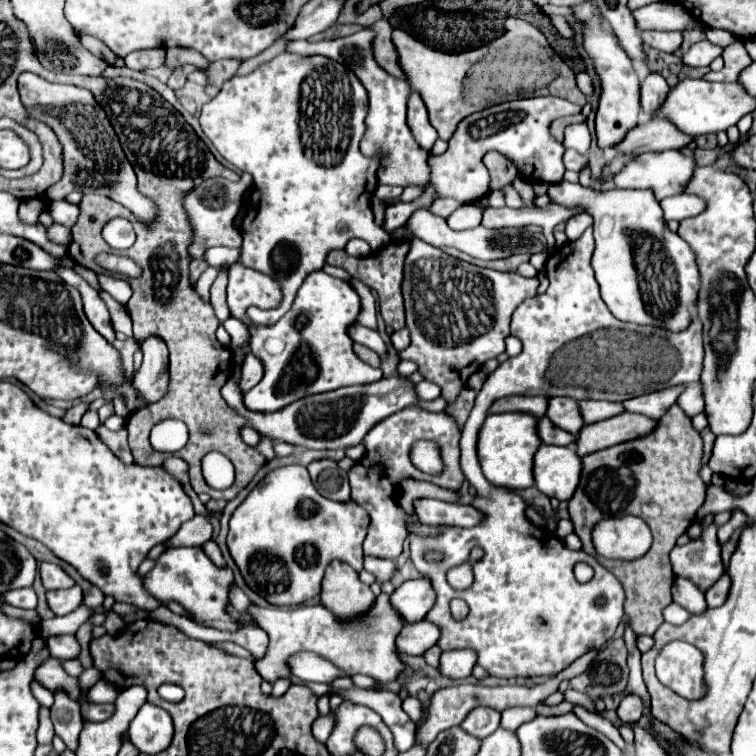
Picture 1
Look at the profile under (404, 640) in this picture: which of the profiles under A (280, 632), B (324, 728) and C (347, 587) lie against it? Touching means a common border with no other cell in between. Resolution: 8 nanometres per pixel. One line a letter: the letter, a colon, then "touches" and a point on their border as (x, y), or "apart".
A: touches (397, 637)
B: apart
C: apart

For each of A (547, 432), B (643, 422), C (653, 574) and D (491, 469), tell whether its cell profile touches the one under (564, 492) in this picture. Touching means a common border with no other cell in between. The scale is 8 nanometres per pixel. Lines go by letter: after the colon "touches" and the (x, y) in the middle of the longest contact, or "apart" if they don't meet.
A: touches (558, 445)
B: touches (577, 451)
C: touches (579, 479)
D: touches (533, 463)

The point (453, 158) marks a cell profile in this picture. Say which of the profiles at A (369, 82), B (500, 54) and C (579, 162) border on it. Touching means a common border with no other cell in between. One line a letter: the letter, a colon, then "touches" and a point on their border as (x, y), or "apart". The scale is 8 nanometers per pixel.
A: touches (429, 168)
B: touches (512, 100)
C: touches (563, 161)

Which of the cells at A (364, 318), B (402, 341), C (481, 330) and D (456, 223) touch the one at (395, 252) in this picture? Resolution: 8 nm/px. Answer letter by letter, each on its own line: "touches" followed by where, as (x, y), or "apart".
A: touches (369, 288)
B: touches (399, 329)
C: touches (402, 276)
D: apart

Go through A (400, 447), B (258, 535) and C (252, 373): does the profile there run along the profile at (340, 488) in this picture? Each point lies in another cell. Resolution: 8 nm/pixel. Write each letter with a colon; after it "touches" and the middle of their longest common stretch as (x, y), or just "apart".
A: touches (349, 485)
B: touches (319, 492)
C: apart

